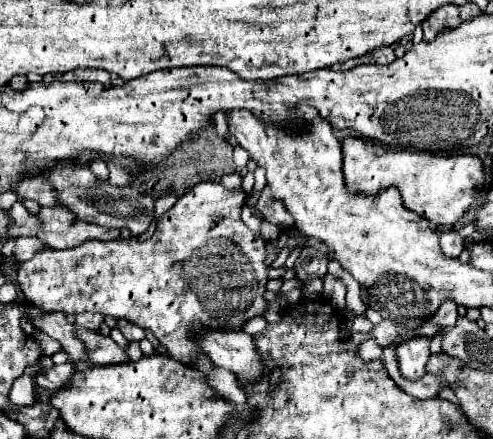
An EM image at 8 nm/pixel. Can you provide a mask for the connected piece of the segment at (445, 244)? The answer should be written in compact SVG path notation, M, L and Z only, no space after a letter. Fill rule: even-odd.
M443 232L441 234L441 250L445 256L457 258L463 252L463 238L457 232Z

